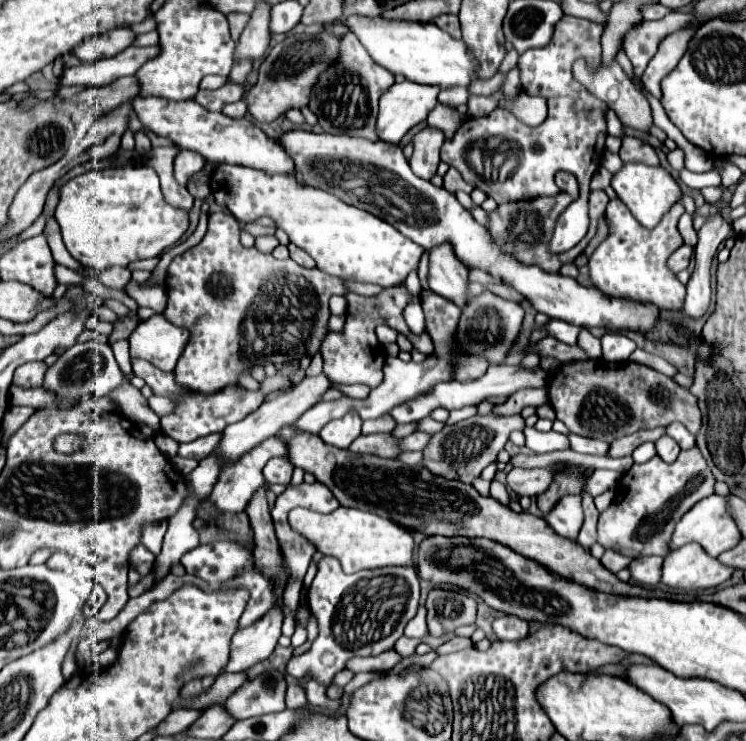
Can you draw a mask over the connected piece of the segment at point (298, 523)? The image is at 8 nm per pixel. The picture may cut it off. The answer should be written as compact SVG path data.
M339 507L333 513L321 515L307 509L293 509L289 513L289 525L293 531L309 539L323 555L337 557L345 573L357 573L363 569L377 569L389 565L413 565L413 537L407 529L395 525L389 519L373 515L369 511Z

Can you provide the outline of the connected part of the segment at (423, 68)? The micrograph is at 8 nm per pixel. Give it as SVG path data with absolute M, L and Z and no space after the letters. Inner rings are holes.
M347 17L345 25L357 35L367 53L389 69L393 75L405 75L405 79L421 85L439 85L439 87L467 87L477 79L477 61L467 51L463 41L453 39L441 31L435 23L415 23L415 21L389 21L383 17Z

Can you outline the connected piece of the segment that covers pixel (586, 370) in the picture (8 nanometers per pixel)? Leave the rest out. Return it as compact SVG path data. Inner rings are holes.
M589 359L563 365L549 377L549 403L553 405L557 419L563 421L571 433L609 443L637 433L639 429L667 427L675 421L697 435L703 423L697 397L693 397L689 389L681 387L671 377L633 361L607 363L603 359Z

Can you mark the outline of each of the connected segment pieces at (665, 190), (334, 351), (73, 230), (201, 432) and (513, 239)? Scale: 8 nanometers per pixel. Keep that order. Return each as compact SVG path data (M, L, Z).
M625 163L623 169L613 175L611 187L615 189L617 197L627 205L627 209L631 211L631 215L647 229L653 229L661 217L675 205L681 201L681 187L677 185L677 181L669 175L669 171L665 171L663 167L649 167L643 163Z
M405 285L383 289L375 297L363 297L357 293L347 293L347 323L343 333L329 333L323 341L323 359L325 359L325 375L339 385L353 385L363 383L371 389L377 387L383 381L383 363L385 355L381 355L381 343L375 337L375 327L381 323L393 323L393 319L399 321L399 313L403 313L405 305L409 303L409 291Z
M127 165L119 169L93 169L79 177L69 179L61 187L61 199L55 209L55 219L61 227L63 243L73 259L85 267L93 267L97 273L113 265L129 265L137 259L159 255L163 249L175 245L189 227L189 215L181 209L173 209L163 199L159 177L149 165Z
M131 359L131 365L133 365L133 373L137 377L145 379L145 383L153 389L153 395L171 399L175 403L175 409L169 415L161 417L161 429L165 435L173 437L177 443L189 443L189 441L195 441L209 433L219 433L225 429L225 425L241 421L241 417L247 417L249 413L253 413L253 409L257 409L257 405L263 405L263 401L269 393L285 391L291 385L291 375L295 373L295 363L285 363L277 369L277 373L273 377L265 377L261 381L261 387L255 391L245 391L245 387L241 387L241 385L229 385L227 389L221 389L213 395L201 395L201 393L193 393L193 391L183 391L177 385L173 373L165 373L165 371L157 369L155 365L149 365L149 361Z
M591 191L591 197L589 197L591 227L589 227L587 235L583 237L583 241L565 253L549 253L549 241L551 241L553 227L555 227L553 219L551 219L553 197L537 197L537 199L521 199L521 201L513 201L513 203L501 203L501 205L497 205L495 211L487 211L487 229L489 229L489 235L493 235L493 243L501 251L509 253L511 257L517 257L517 261L521 261L523 265L537 265L537 267L545 269L547 273L559 273L559 269L565 263L575 261L575 257L581 255L583 249L587 247L587 243L593 239L593 235L597 233L599 219L605 217L607 203L609 203L609 197L605 195L605 191Z

